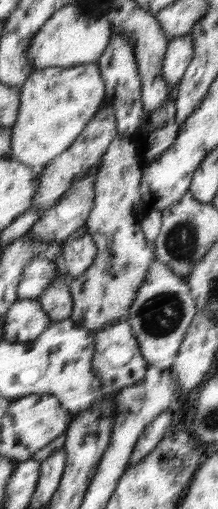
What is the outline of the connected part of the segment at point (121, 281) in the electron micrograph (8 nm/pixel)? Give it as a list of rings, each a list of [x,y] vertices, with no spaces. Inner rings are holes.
[[[118,135],[110,144],[109,150],[103,155],[103,163],[99,163],[95,172],[94,183],[95,201],[91,208],[85,230],[91,234],[97,244],[98,255],[93,265],[85,274],[77,278],[70,278],[68,282],[73,295],[73,313],[70,320],[78,328],[91,333],[99,331],[107,322],[115,321],[120,317],[128,316],[131,304],[138,295],[142,281],[146,278],[150,265],[154,261],[154,243],[148,242],[142,233],[141,222],[147,210],[147,205],[140,194],[143,165],[135,159],[135,145],[130,139]]]

